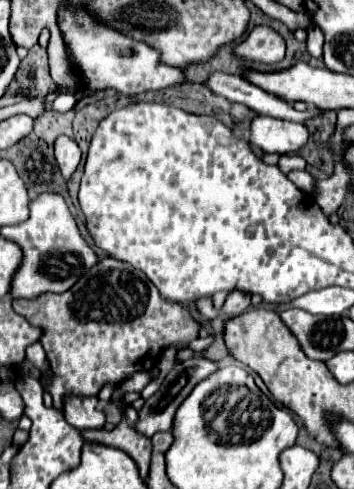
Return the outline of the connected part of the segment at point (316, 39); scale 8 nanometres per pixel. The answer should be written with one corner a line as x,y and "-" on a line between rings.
310,25
308,27
308,41
306,41
306,47
308,47
308,53
312,53
314,57
322,57
322,45
324,45
324,33
318,25

